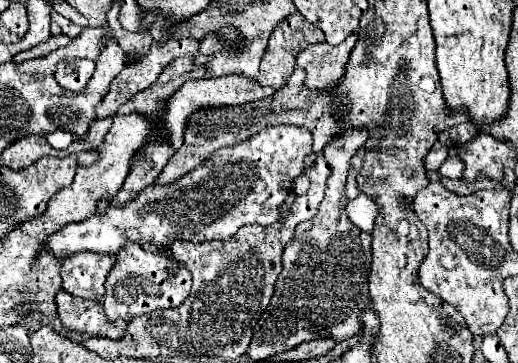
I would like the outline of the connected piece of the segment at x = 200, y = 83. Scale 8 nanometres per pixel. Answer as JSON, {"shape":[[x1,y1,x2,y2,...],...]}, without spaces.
{"shape":[[224,75,224,77,216,77,216,79,198,79,198,81,186,81,170,99,168,99,168,111,160,117,162,123,166,125,164,133,170,137,170,141,174,143,174,149,180,149,182,145,182,137,184,137,184,127,186,127,186,119,200,107,204,105,240,105,240,103,248,103,248,101,256,101,256,99,264,99,270,97,274,93,274,89,270,87,260,87,258,83,242,77,242,75]]}

